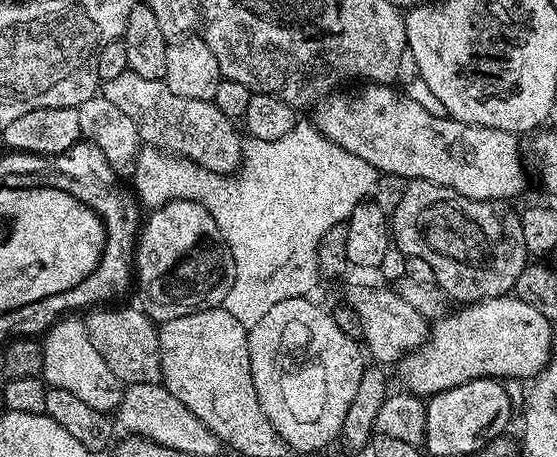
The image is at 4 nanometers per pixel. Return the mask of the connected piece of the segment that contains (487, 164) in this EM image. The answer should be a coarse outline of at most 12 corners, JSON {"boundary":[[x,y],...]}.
{"boundary":[[392,84],[333,92],[316,127],[380,174],[470,200],[523,192],[521,139]]}

